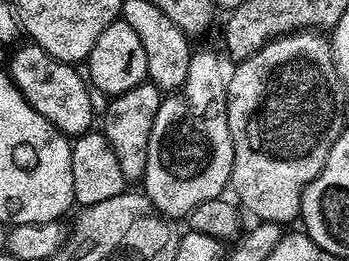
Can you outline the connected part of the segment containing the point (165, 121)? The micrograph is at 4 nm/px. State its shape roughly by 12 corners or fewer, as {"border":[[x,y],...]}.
{"border":[[197,48],[154,115],[142,192],[187,218],[232,180],[228,77]]}

